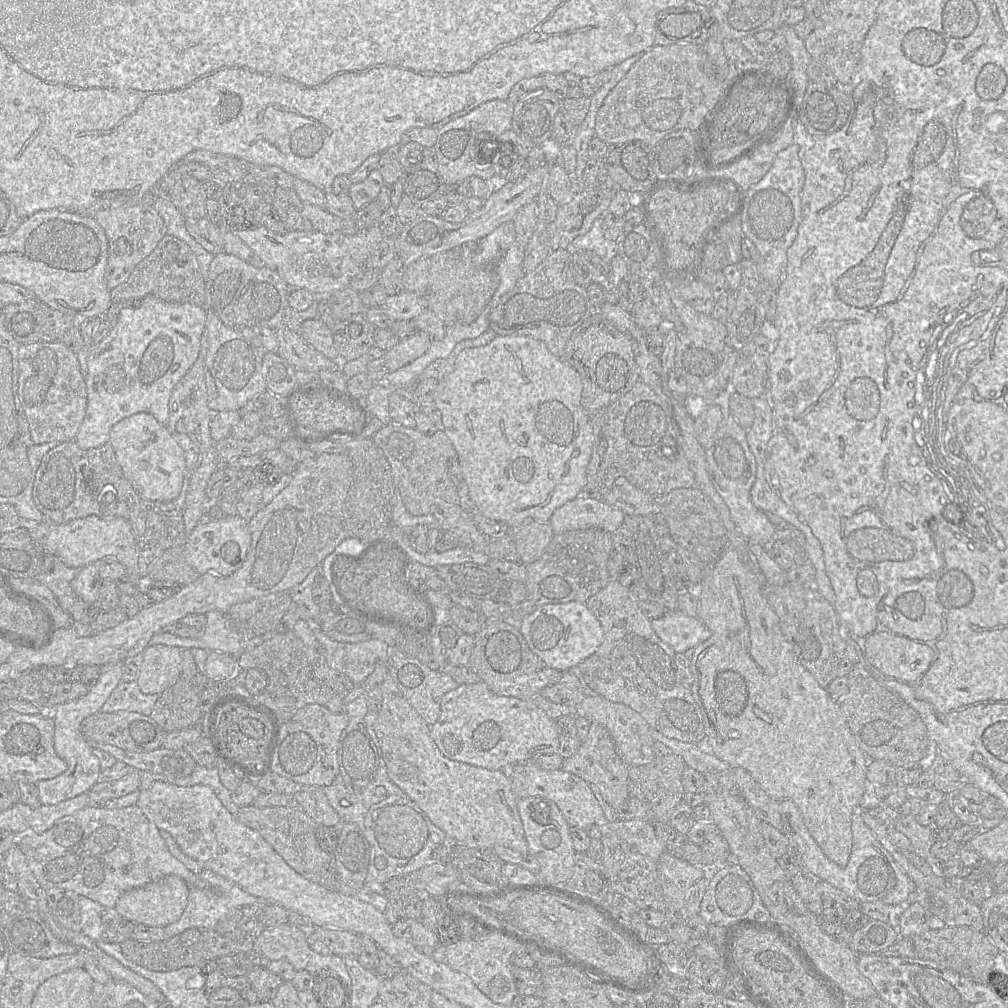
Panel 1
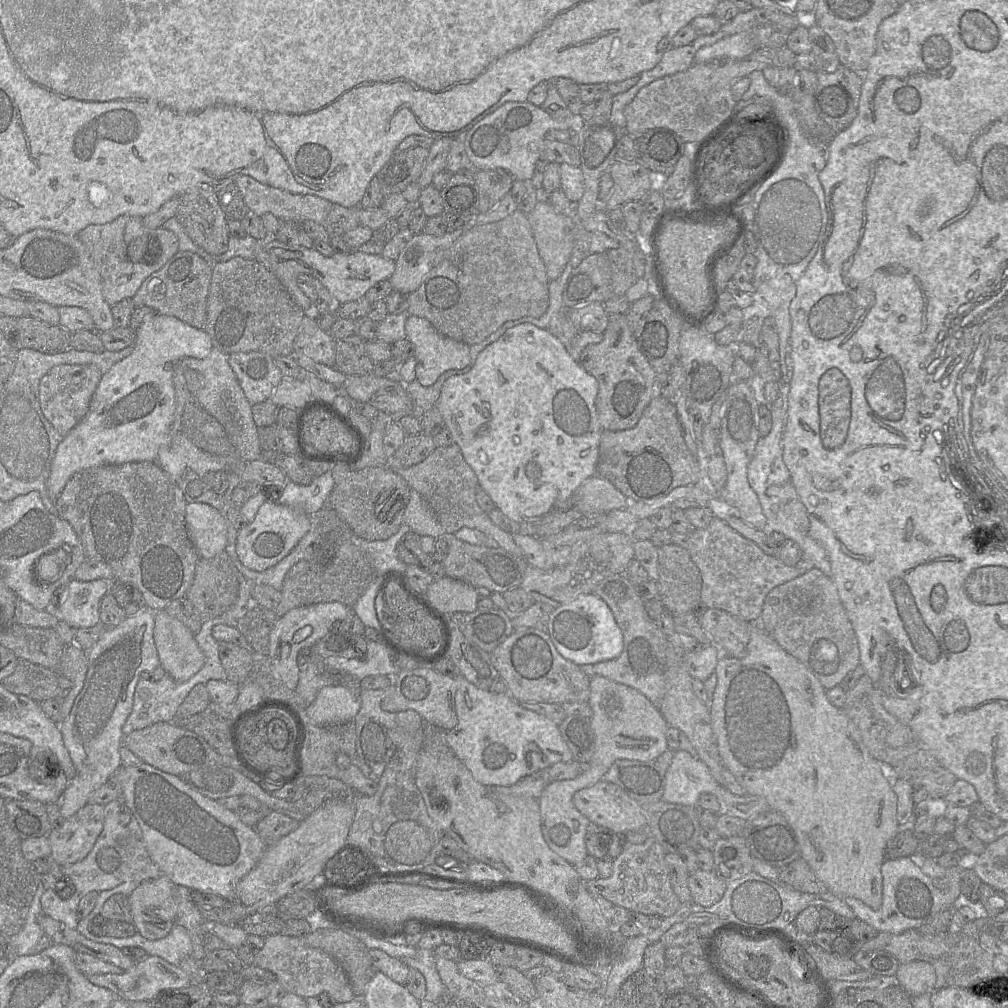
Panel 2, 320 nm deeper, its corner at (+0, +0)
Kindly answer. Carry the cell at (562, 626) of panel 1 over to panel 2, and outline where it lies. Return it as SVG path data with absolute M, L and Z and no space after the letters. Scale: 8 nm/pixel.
M594 593L579 595L571 602L555 608L547 633L557 651L579 666L614 659L623 649L623 634L611 609Z

